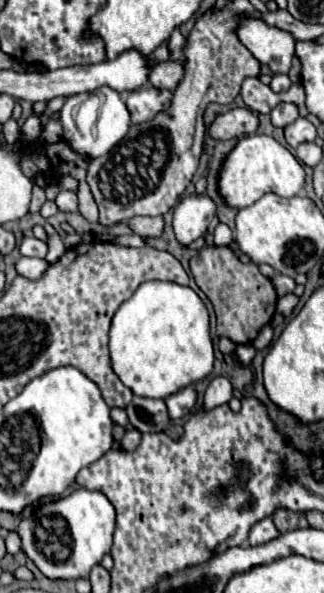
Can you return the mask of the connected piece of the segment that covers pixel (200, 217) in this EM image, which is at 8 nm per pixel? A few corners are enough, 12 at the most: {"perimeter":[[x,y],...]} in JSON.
{"perimeter":[[208,196],[182,198],[174,234],[182,246],[206,234],[214,218]]}

